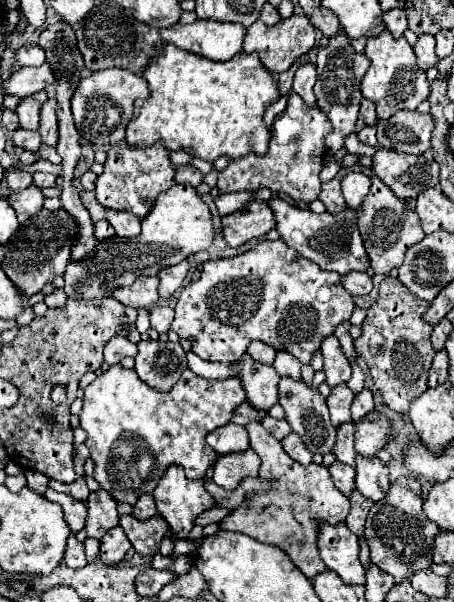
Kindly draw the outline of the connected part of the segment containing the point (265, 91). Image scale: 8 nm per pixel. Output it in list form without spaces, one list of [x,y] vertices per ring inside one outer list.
[[[165,45],[163,55],[149,61],[141,75],[149,83],[149,97],[141,101],[139,115],[135,111],[131,123],[127,125],[129,145],[151,145],[157,139],[163,139],[169,151],[183,149],[203,161],[215,161],[221,155],[227,155],[229,159],[239,159],[251,151],[257,155],[263,155],[267,151],[269,129],[263,123],[263,113],[281,95],[277,85],[273,83],[271,73],[261,65],[257,55],[237,53],[229,61],[211,61],[189,51],[181,51],[173,45]]]

